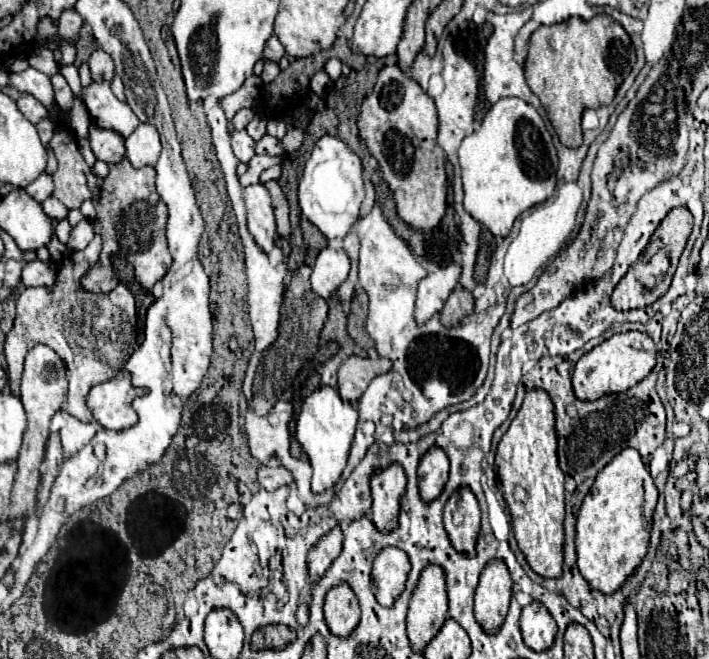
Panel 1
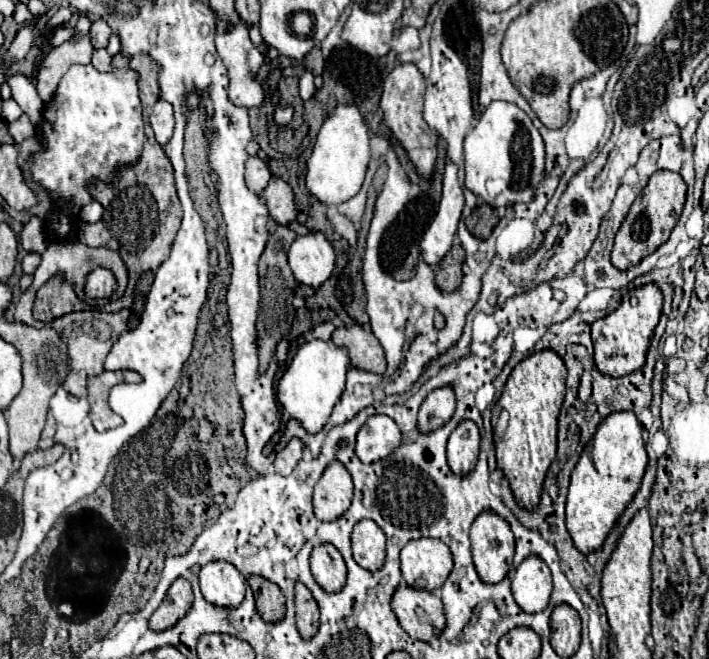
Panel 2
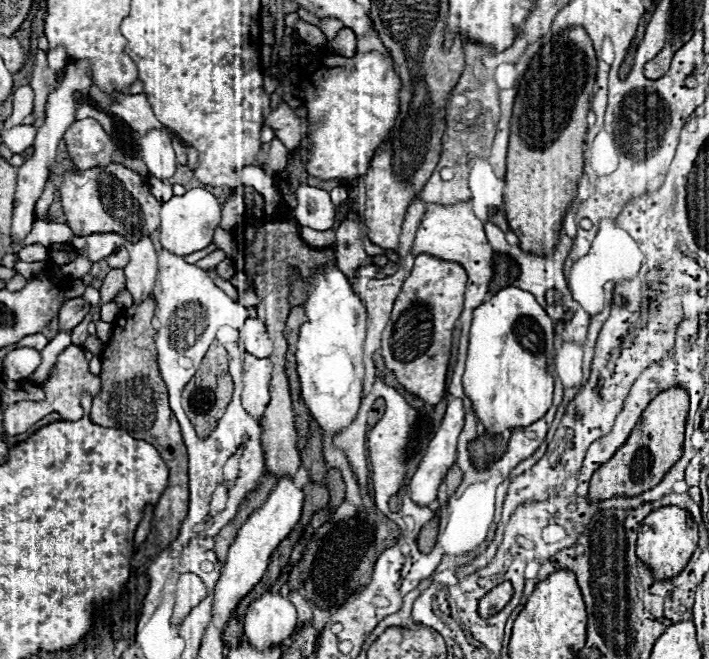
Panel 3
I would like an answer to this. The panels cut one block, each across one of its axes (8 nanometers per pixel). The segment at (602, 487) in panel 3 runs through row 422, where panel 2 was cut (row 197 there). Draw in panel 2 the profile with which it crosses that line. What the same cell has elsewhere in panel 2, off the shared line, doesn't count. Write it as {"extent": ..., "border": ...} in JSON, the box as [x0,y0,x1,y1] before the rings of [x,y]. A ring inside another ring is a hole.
{"extent":[612,170,686,270],"border":[[[658,170],[656,174],[652,174],[646,188],[632,204],[620,230],[616,232],[612,264],[620,270],[628,270],[630,266],[638,264],[642,258],[652,254],[660,244],[664,244],[682,214],[684,198],[686,198],[686,182],[680,178],[680,174],[670,170]]]}

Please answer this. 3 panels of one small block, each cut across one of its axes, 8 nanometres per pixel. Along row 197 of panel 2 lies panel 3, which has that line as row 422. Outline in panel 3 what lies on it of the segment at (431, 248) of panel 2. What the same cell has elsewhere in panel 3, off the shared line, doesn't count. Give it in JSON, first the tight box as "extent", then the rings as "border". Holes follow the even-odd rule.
{"extent":[408,398,464,506],"border":[[[456,398],[456,400],[450,400],[450,402],[448,402],[444,420],[442,420],[438,432],[434,434],[434,438],[430,440],[428,450],[426,450],[422,462],[420,462],[416,474],[412,476],[410,484],[408,484],[408,494],[410,494],[410,498],[412,498],[418,506],[428,506],[430,502],[436,500],[436,492],[438,492],[440,482],[444,480],[444,476],[448,474],[448,470],[450,470],[450,468],[454,466],[454,462],[456,462],[456,440],[458,440],[458,434],[462,432],[462,426],[464,426],[464,406],[462,406],[462,400]]]}

